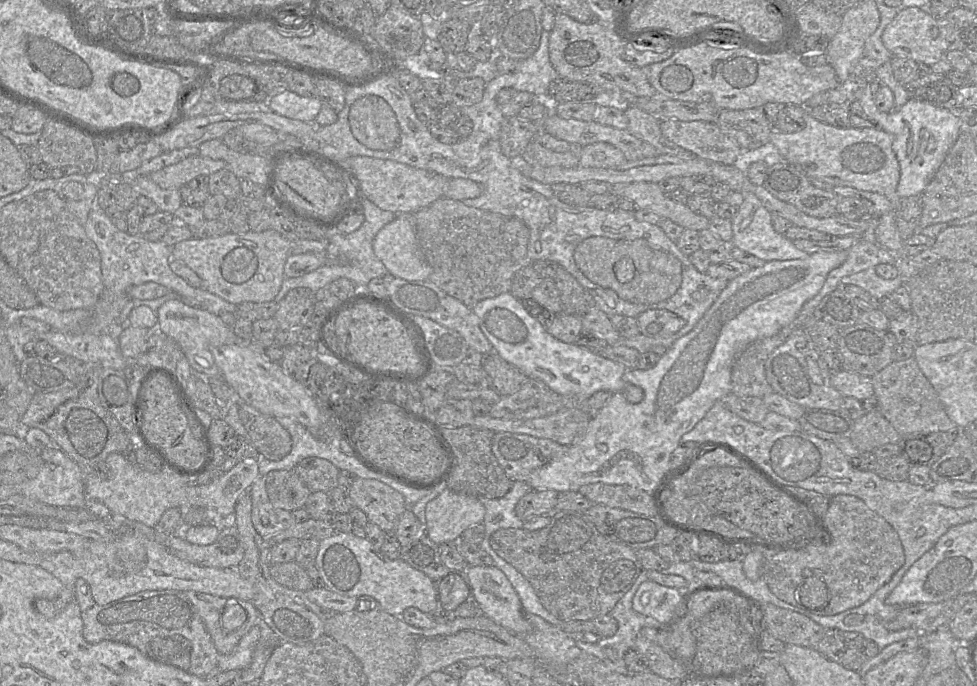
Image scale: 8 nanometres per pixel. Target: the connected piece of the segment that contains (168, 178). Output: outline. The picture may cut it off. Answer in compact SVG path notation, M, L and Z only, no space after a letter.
M193 154L176 164L150 173L148 177L162 188L179 190L183 185L198 176L209 176L226 167L226 163L222 160Z

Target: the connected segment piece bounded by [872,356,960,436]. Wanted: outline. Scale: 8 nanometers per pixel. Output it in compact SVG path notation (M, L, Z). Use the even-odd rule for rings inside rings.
M912 356L903 361L893 361L872 377L874 396L880 403L880 413L890 422L901 435L928 434L933 432L956 432L958 426L948 417L945 408L931 385L920 370L917 361Z

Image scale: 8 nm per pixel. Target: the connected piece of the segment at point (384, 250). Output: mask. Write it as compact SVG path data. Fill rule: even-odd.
M413 213L396 214L395 219L376 234L373 250L387 268L388 273L394 277L407 281L425 281L432 273L432 268L418 243Z

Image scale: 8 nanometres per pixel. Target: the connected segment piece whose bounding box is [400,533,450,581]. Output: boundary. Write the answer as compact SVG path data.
M425 533L401 548L400 559L433 581L450 571L440 558L440 545L434 543Z

